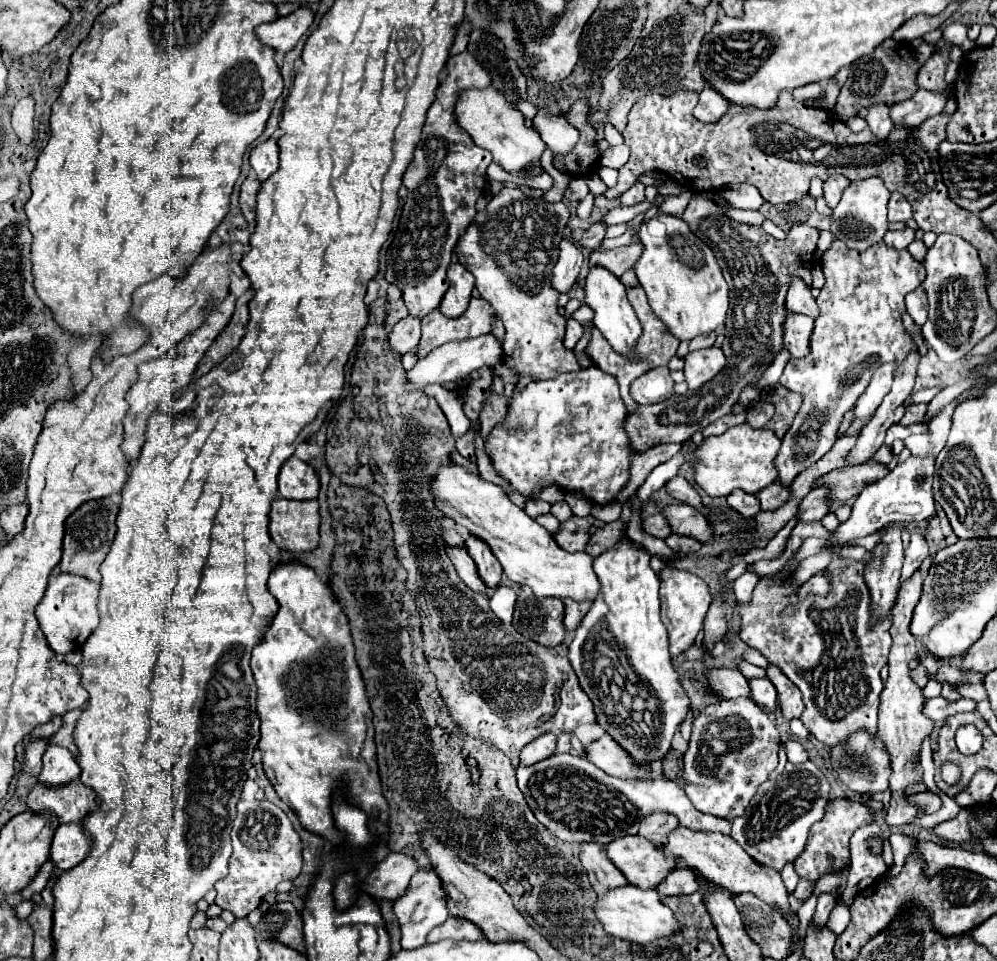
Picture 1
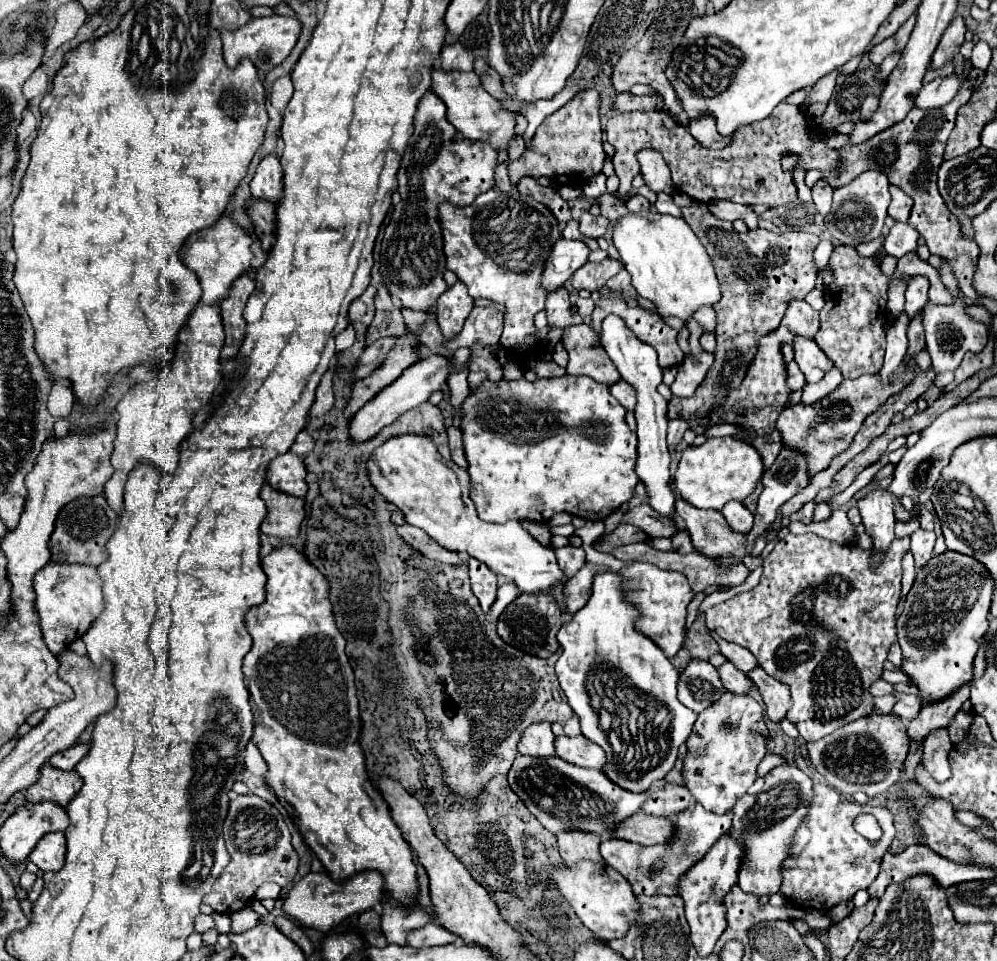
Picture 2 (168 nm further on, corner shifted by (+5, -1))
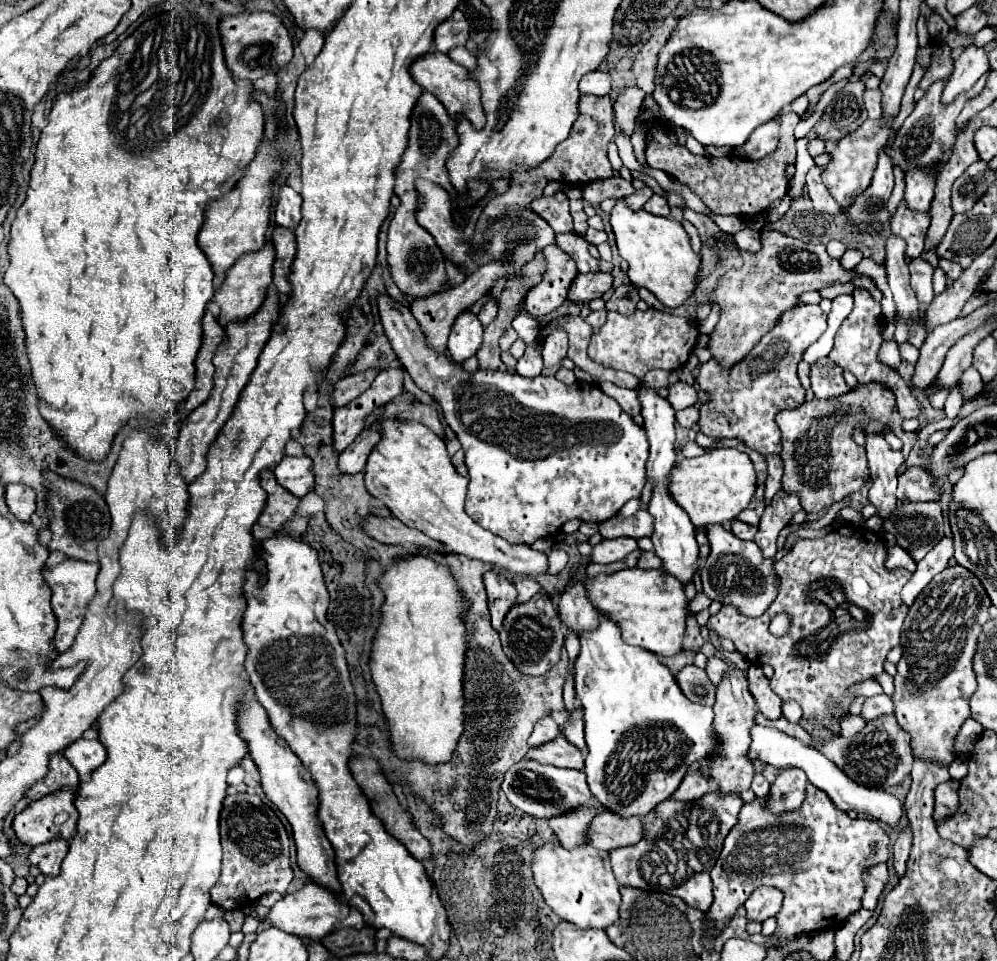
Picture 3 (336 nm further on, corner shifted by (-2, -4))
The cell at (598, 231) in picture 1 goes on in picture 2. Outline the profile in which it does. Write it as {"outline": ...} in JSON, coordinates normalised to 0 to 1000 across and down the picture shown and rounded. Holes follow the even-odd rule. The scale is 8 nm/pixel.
{"outline":[[[561,248],[555,254],[553,266],[547,273],[547,285],[545,285],[545,298],[547,302],[557,302],[559,298],[565,298],[579,279],[583,279],[593,260],[587,252],[583,250],[567,250]]]}

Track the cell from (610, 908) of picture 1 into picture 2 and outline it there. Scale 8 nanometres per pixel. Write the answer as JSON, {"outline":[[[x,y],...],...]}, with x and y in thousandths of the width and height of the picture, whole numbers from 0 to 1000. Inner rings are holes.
{"outline":[[[581,897],[579,901],[573,901],[573,903],[553,905],[551,914],[561,924],[561,928],[569,934],[569,939],[577,945],[577,951],[583,955],[583,959],[599,976],[607,980],[625,976],[631,970],[635,955],[643,951],[643,941],[639,939],[639,932],[635,930],[633,920],[609,899],[595,901],[593,897]]]}

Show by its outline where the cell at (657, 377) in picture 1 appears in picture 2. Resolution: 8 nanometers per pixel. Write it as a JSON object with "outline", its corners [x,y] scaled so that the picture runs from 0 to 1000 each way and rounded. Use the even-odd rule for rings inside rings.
{"outline":[[[621,395],[613,402],[613,410],[629,425],[629,427],[637,427],[637,418],[639,418],[639,410],[635,408],[635,402],[631,402],[631,398]]]}

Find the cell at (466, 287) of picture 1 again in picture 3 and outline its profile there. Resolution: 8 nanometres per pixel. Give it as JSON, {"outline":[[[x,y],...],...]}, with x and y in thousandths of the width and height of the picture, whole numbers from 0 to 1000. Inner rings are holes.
{"outline":[[[465,326],[465,330],[457,332],[449,351],[449,365],[453,376],[463,378],[469,371],[477,369],[483,359],[483,336],[475,326]]]}

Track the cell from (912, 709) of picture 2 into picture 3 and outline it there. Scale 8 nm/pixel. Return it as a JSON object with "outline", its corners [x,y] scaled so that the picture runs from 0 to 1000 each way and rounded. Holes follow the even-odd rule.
{"outline":[[[879,723],[879,725],[873,725],[867,729],[867,736],[865,736],[865,742],[863,746],[871,752],[883,744],[893,744],[895,742],[895,729],[893,729],[893,723]]]}

